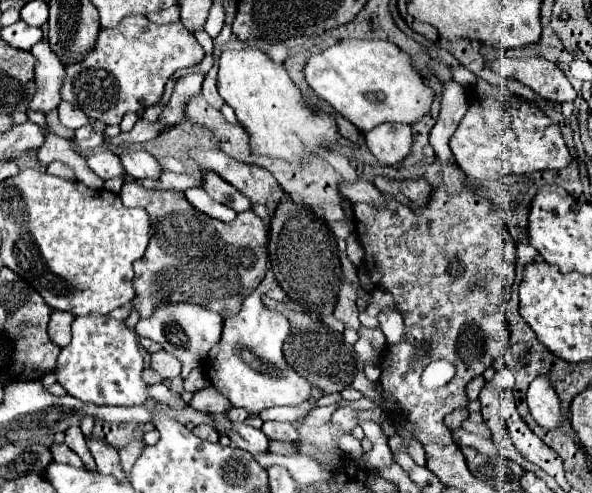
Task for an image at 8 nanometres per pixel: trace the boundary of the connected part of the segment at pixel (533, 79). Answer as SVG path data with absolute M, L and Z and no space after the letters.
M502 58L494 62L494 70L520 80L548 102L574 102L576 90L564 72L546 58Z

